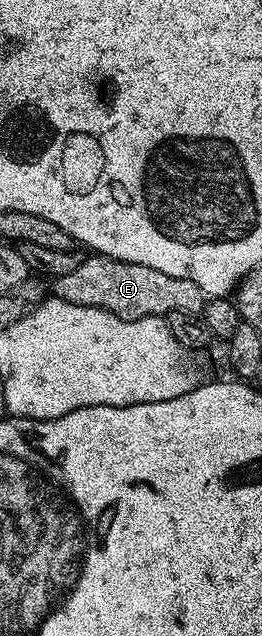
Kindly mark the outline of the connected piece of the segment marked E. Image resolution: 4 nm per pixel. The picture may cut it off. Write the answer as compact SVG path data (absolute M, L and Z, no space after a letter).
M98 254L84 258L73 274L54 277L53 296L77 306L93 306L112 312L122 320L140 320L150 316L167 318L173 312L199 314L205 303L201 289L185 278L173 278L161 274L161 270L153 270L153 266L137 266L133 262L121 262Z

